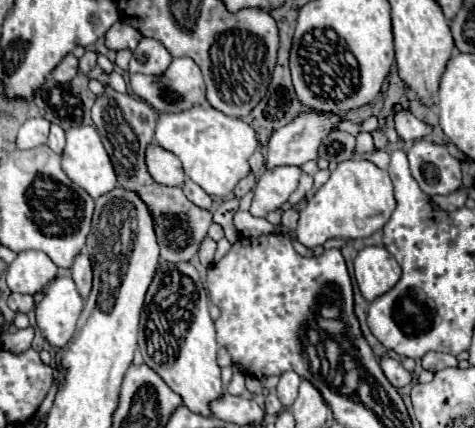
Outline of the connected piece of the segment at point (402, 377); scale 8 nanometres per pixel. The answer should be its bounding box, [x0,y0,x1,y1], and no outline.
[380,357,412,389]

